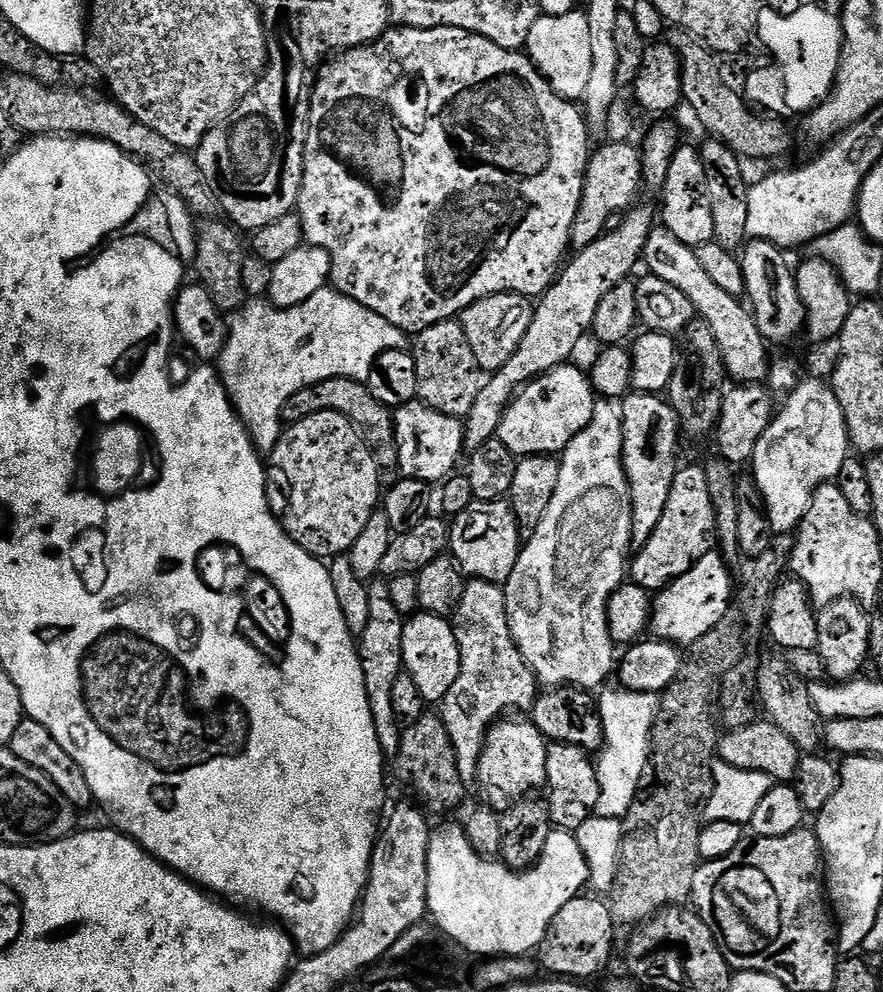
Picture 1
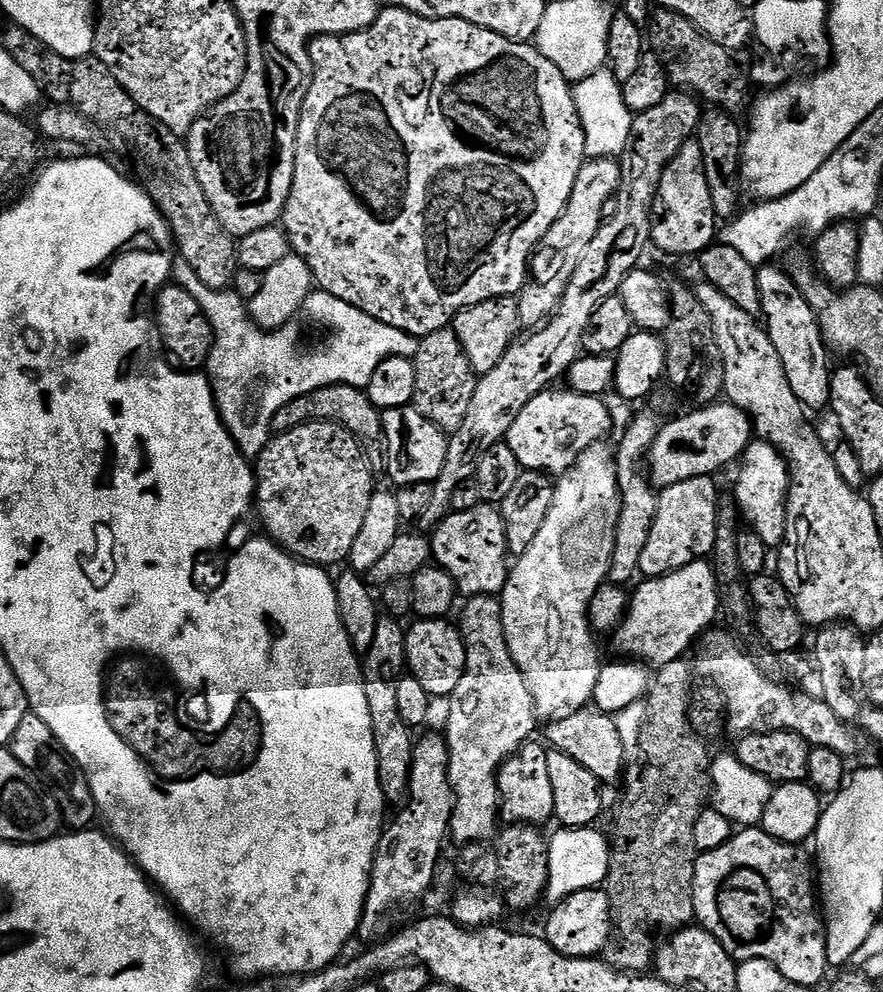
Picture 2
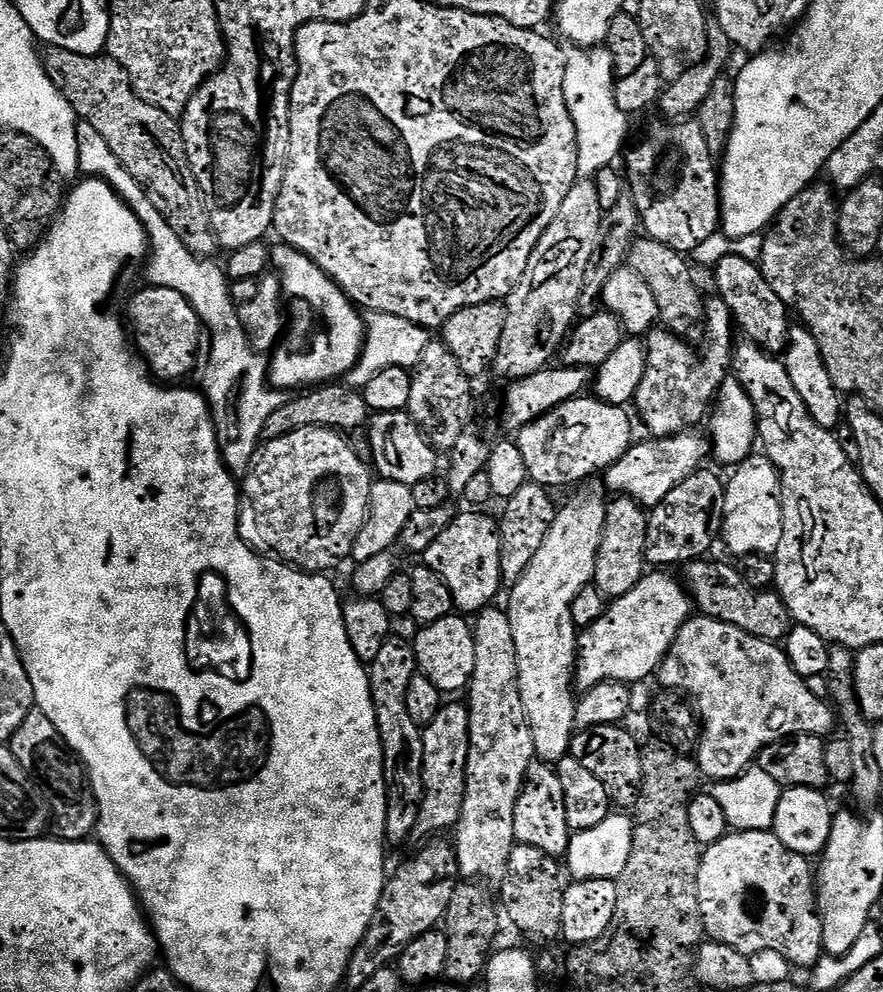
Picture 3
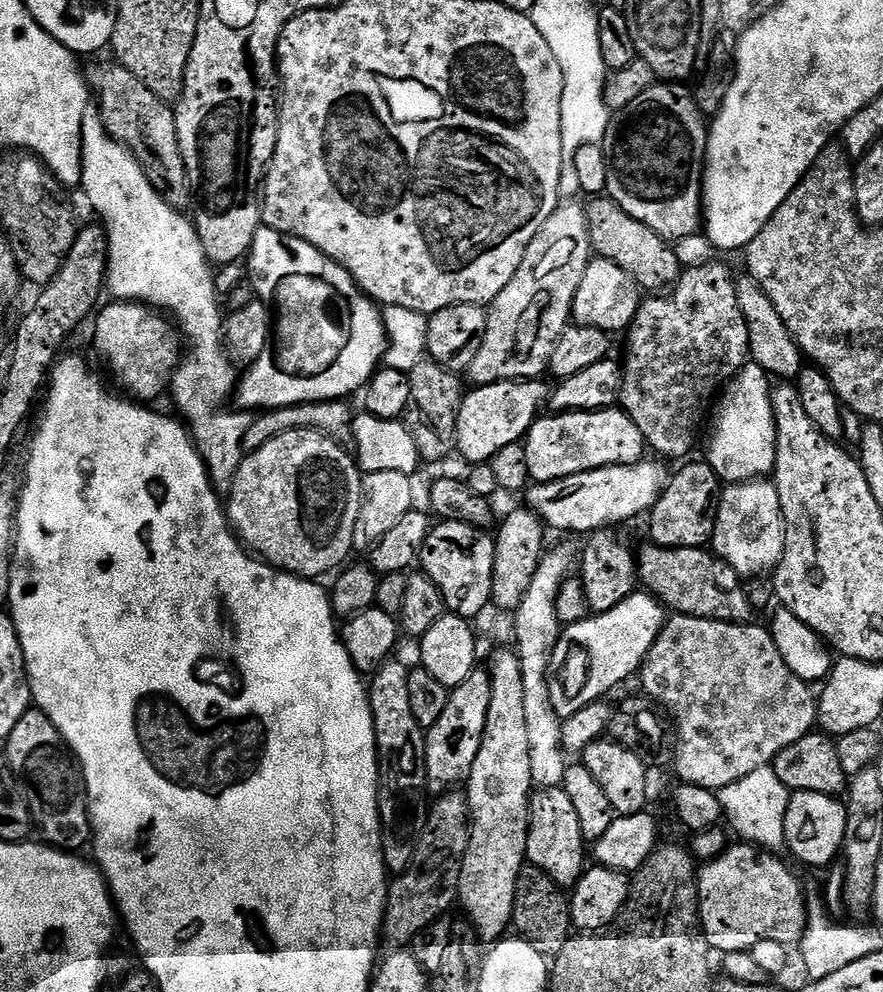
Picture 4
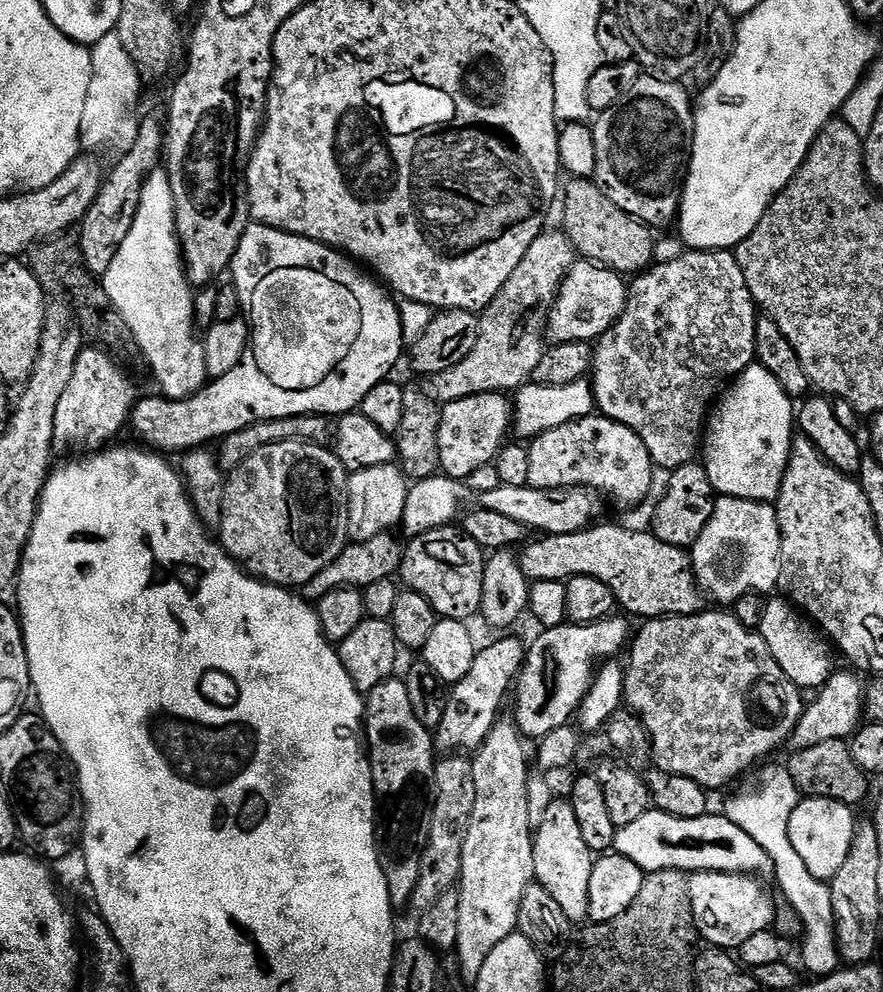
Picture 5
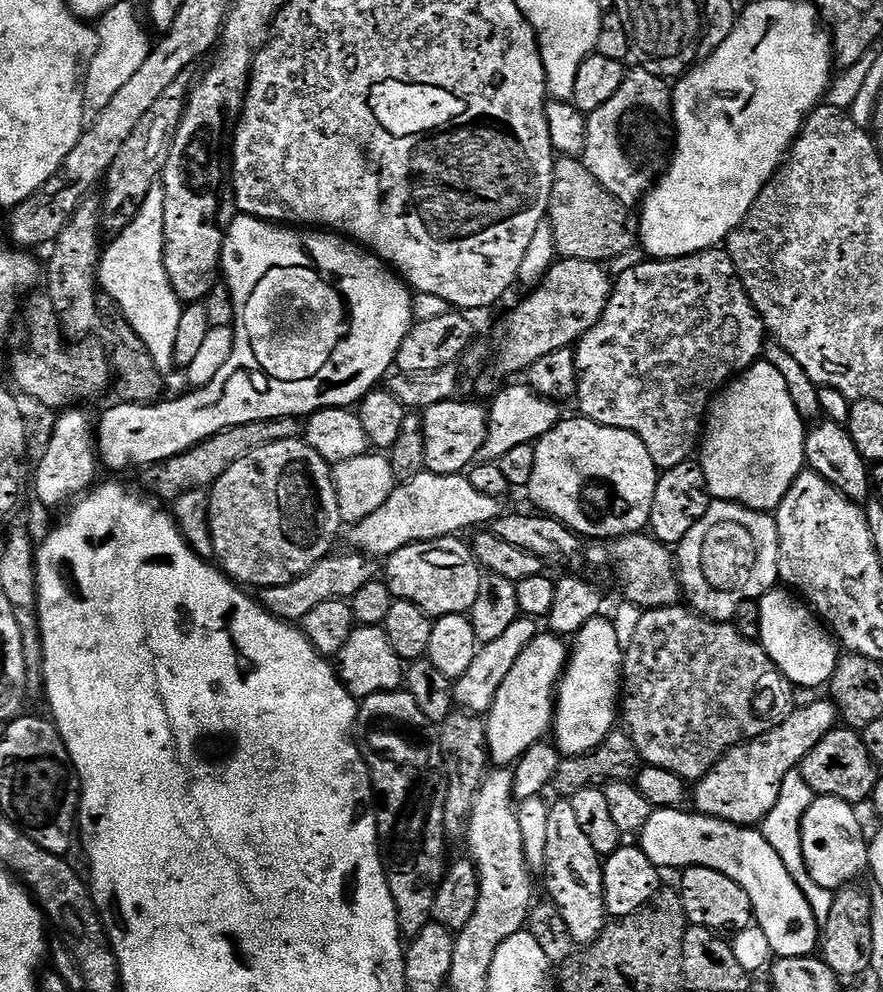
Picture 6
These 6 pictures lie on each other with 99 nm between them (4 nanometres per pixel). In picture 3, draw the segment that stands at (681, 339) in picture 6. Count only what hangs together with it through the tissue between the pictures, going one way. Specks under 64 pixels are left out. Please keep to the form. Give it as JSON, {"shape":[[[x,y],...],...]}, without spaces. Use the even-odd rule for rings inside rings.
{"shape":[[[709,299],[706,304],[708,341],[700,356],[688,342],[678,342],[667,330],[653,330],[646,336],[648,365],[642,374],[642,382],[636,391],[634,408],[640,411],[644,424],[653,437],[677,436],[679,432],[695,429],[695,424],[705,423],[710,405],[715,401],[716,391],[729,375],[734,351],[734,321],[724,301]]]}

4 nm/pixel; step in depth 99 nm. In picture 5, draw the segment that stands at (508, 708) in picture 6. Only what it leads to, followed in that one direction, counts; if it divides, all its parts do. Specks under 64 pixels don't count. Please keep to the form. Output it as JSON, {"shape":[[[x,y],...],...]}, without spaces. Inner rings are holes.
{"shape":[[[616,619],[599,620],[597,624],[590,625],[565,622],[557,628],[543,629],[539,633],[541,636],[530,644],[524,658],[524,667],[514,681],[514,723],[525,737],[542,738],[565,727],[571,721],[568,719],[571,716],[573,719],[579,713],[581,704],[592,688],[598,665],[616,658],[629,643],[629,621]]]}

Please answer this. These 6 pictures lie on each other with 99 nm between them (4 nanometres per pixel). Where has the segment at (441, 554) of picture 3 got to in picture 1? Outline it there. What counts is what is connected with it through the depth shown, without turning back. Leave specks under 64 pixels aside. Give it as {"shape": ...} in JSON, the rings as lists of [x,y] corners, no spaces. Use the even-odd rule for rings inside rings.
{"shape":[[[474,499],[451,521],[448,546],[452,559],[465,577],[503,586],[510,574],[514,574],[522,547],[522,533],[514,518],[511,503],[507,499]]]}

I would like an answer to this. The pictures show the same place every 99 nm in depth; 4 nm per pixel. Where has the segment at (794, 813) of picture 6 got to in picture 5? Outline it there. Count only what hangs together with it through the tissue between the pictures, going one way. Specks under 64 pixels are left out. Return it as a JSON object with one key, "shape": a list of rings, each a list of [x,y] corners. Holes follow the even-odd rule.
{"shape":[[[772,764],[769,768],[759,769],[760,777],[756,784],[749,786],[745,792],[732,796],[728,800],[726,815],[734,826],[738,826],[760,847],[761,853],[772,859],[772,868],[776,871],[776,884],[785,896],[787,907],[792,908],[799,917],[802,933],[802,960],[811,975],[831,975],[834,968],[826,964],[826,934],[828,938],[828,886],[825,881],[813,878],[806,862],[794,850],[794,842],[790,842],[790,814],[800,805],[802,793],[800,787],[790,778],[787,767]]]}

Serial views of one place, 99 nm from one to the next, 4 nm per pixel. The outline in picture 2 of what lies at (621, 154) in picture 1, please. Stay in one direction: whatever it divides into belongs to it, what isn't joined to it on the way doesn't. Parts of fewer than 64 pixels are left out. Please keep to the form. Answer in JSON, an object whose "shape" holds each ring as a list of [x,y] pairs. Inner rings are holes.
{"shape":[[[592,158],[580,167],[580,173],[574,182],[574,190],[563,214],[554,222],[552,229],[542,237],[540,247],[534,253],[535,263],[544,264],[547,260],[552,261],[545,266],[544,272],[538,273],[537,276],[535,273],[534,280],[540,283],[536,292],[525,290],[520,293],[518,303],[521,321],[528,323],[529,320],[534,324],[532,326],[539,325],[549,315],[550,310],[557,307],[570,277],[569,269],[564,269],[564,260],[569,260],[569,265],[575,266],[587,251],[591,240],[598,234],[601,224],[606,220],[604,207],[608,204],[608,208],[613,203],[620,189],[621,177],[622,164],[616,158]]]}

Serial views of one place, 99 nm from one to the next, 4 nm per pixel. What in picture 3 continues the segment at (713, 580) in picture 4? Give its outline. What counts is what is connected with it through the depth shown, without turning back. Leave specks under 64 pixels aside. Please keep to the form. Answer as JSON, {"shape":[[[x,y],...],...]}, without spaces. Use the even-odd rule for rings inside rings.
{"shape":[[[713,558],[691,560],[683,565],[682,583],[695,607],[701,613],[715,620],[726,622],[730,626],[738,626],[738,630],[746,630],[746,634],[754,634],[754,638],[780,642],[787,637],[794,627],[794,621],[784,604],[780,593],[775,590],[756,592],[746,582],[731,563],[719,564]]]}

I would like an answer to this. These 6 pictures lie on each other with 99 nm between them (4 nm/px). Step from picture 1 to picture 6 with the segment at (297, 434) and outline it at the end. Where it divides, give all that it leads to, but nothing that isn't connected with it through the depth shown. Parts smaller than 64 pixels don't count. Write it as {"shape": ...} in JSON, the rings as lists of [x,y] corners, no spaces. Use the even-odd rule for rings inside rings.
{"shape":[[[297,438],[255,448],[250,454],[238,458],[238,462],[234,462],[234,466],[230,466],[230,470],[226,470],[226,474],[222,474],[214,481],[208,492],[208,501],[210,502],[210,534],[212,535],[214,550],[216,551],[214,557],[215,563],[219,565],[229,580],[241,586],[247,586],[249,589],[256,588],[255,590],[273,588],[274,586],[286,586],[286,582],[294,582],[294,578],[306,574],[315,564],[322,562],[330,555],[333,549],[337,547],[337,545],[335,546],[336,539],[339,536],[341,539],[342,536],[338,490],[334,486],[332,470],[333,465],[324,460],[322,454],[318,454],[318,450],[311,448],[303,439]]]}

